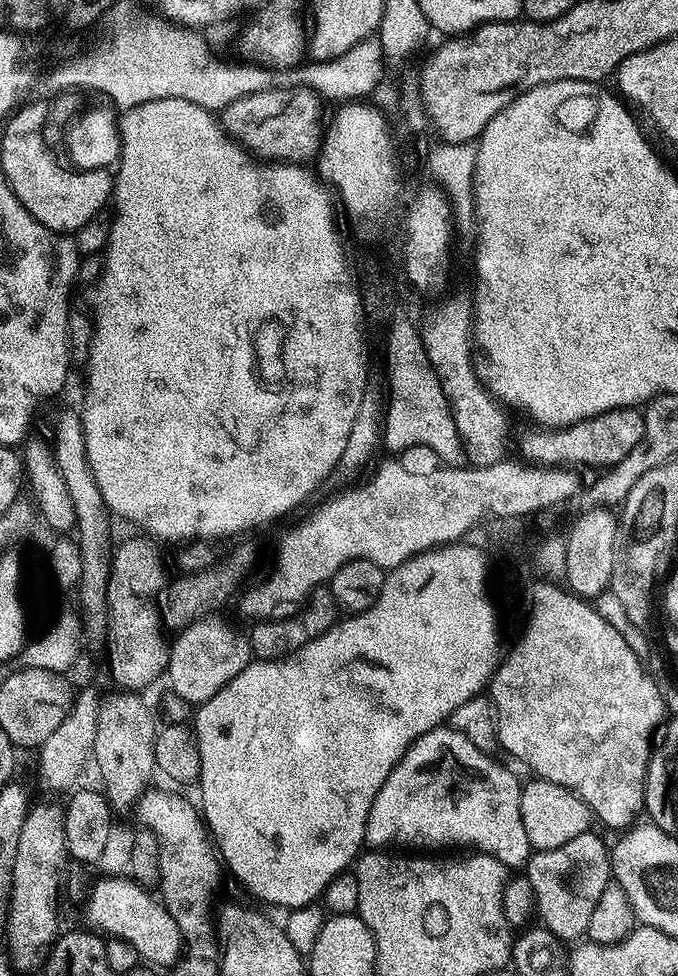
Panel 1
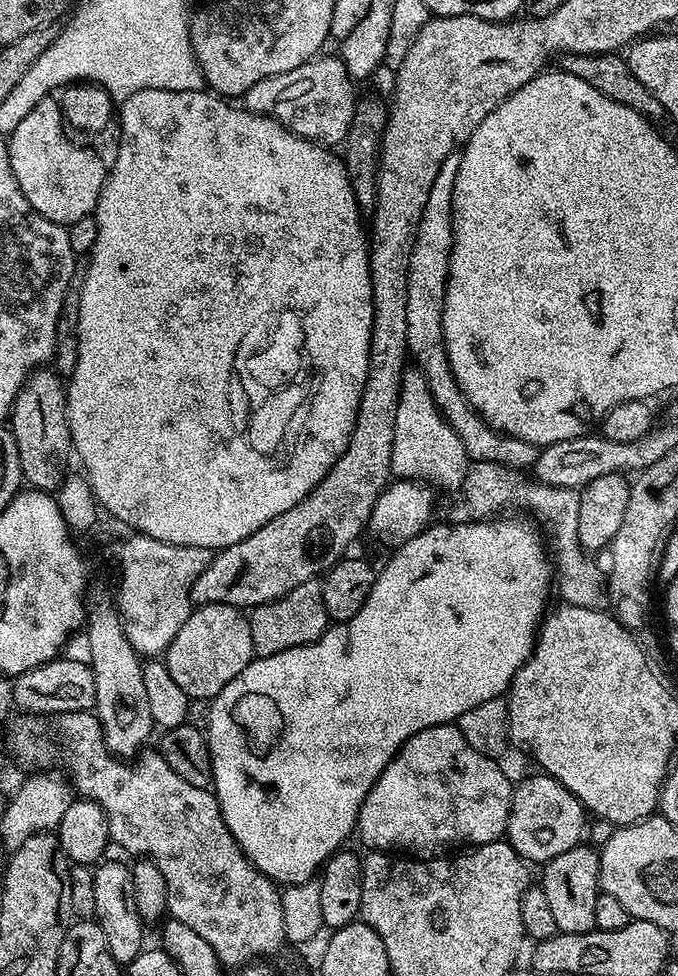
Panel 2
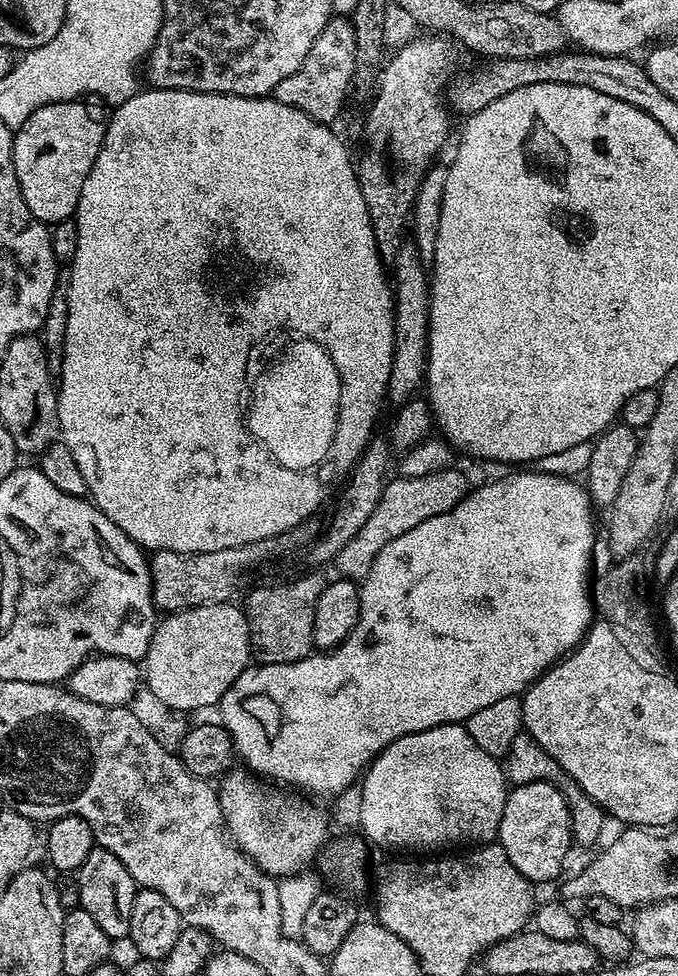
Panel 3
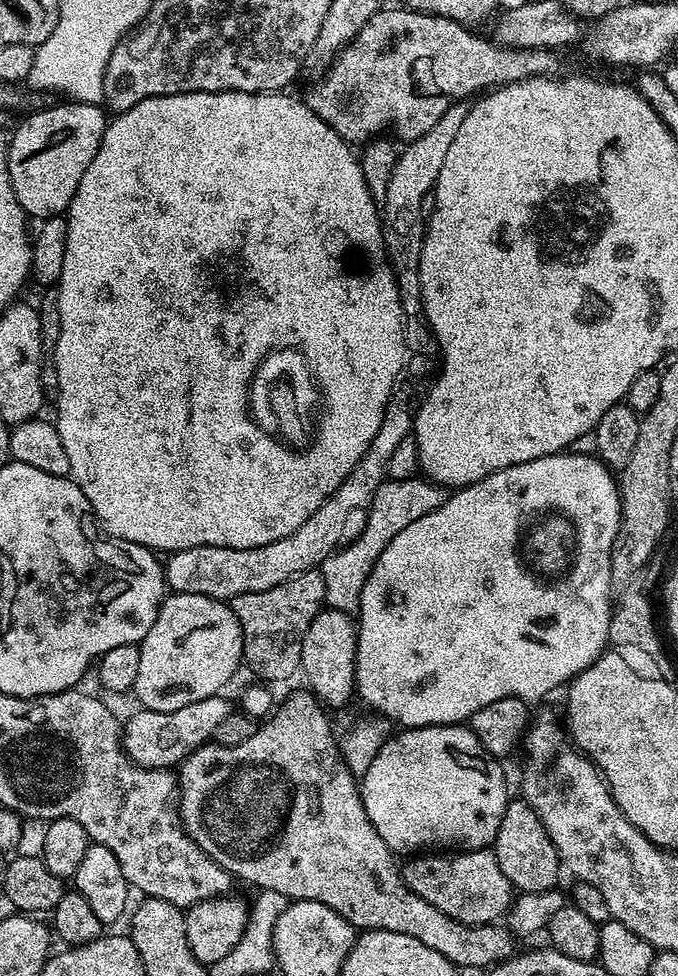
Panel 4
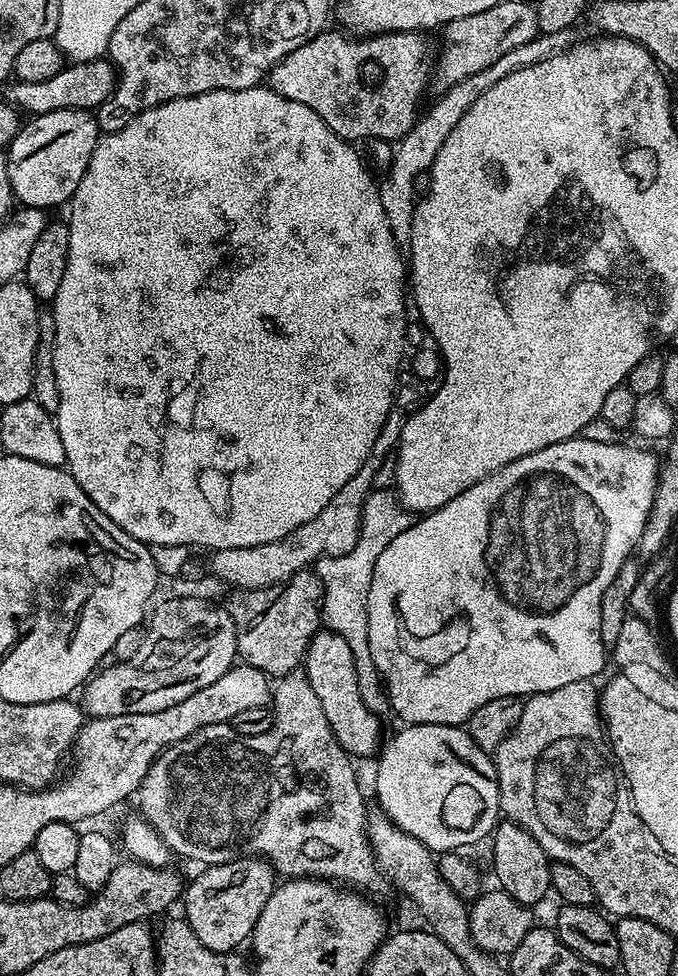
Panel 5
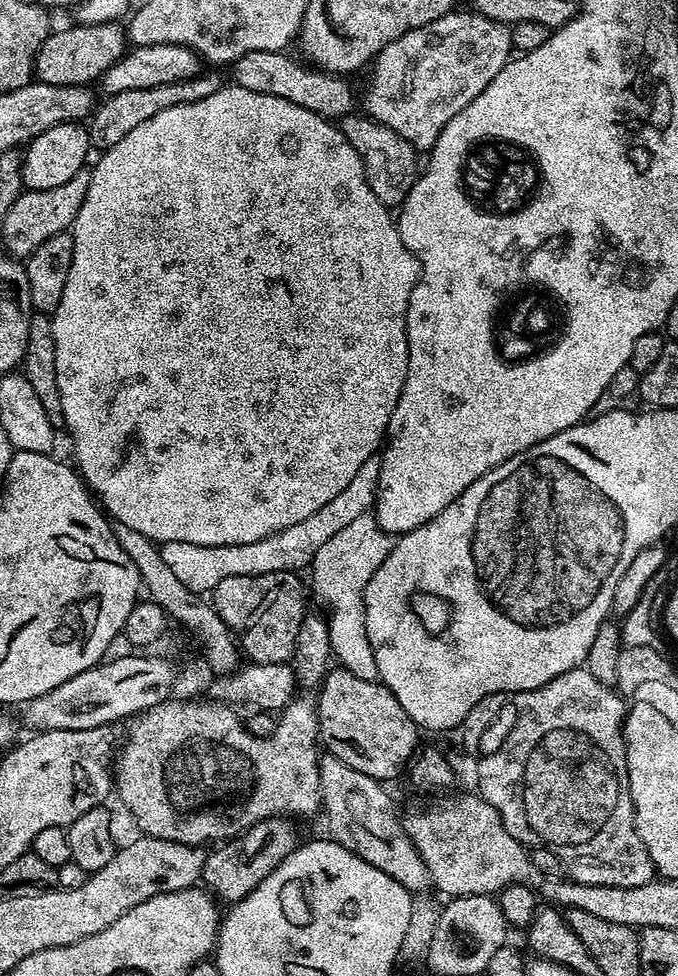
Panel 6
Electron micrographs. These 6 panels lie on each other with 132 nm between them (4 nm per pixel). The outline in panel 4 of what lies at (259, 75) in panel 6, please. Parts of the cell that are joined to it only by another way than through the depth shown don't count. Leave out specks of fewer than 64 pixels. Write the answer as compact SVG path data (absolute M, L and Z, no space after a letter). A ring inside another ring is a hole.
M385 6L370 18L370 22L366 22L366 26L362 26L362 30L358 30L356 37L327 66L325 76L306 96L306 103L349 145L367 145L373 138L387 133L384 132L387 128L393 128L401 136L401 141L407 142L422 138L422 134L426 134L426 130L430 130L446 110L460 101L519 80L529 80L532 76L559 73L556 71L560 68L560 60L551 48L499 46L476 34L450 18L411 12L403 6Z

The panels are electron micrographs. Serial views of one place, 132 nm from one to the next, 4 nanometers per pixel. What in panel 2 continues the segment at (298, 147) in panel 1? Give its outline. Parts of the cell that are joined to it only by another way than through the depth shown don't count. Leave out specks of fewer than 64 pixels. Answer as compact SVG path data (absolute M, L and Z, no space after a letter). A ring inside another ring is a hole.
M317 55L294 70L286 70L286 74L254 82L242 97L243 107L257 116L271 116L283 128L307 140L325 146L343 143L358 103L357 85L339 55L324 55Z

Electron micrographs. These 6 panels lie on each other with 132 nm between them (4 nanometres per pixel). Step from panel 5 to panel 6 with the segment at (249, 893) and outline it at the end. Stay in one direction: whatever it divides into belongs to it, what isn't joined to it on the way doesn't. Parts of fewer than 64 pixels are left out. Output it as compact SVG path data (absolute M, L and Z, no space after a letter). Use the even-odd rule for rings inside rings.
M272 817L255 823L237 838L221 843L204 861L203 883L221 901L228 904L241 900L280 865L298 846L293 824L285 817Z

